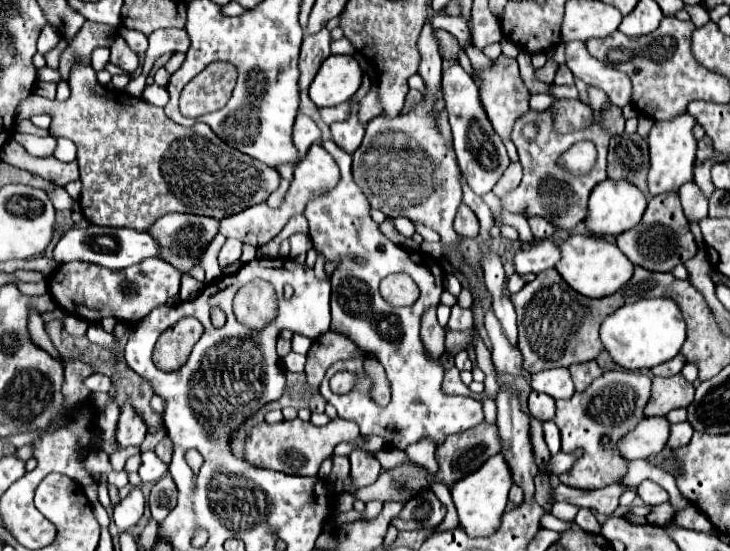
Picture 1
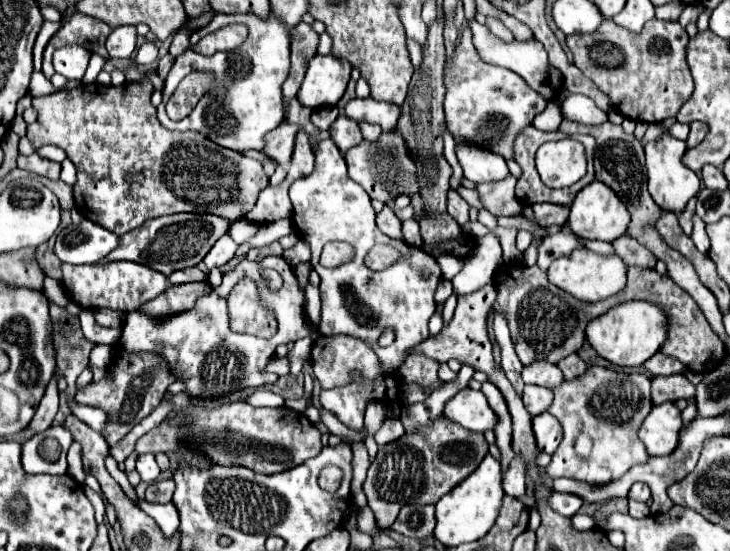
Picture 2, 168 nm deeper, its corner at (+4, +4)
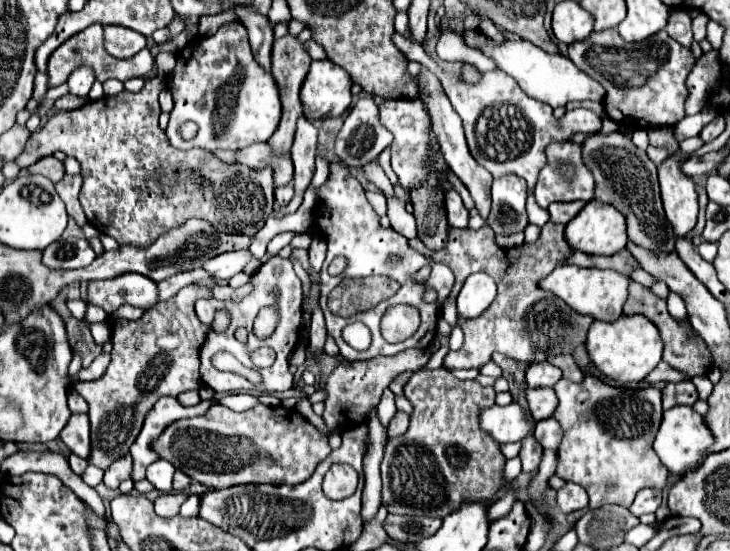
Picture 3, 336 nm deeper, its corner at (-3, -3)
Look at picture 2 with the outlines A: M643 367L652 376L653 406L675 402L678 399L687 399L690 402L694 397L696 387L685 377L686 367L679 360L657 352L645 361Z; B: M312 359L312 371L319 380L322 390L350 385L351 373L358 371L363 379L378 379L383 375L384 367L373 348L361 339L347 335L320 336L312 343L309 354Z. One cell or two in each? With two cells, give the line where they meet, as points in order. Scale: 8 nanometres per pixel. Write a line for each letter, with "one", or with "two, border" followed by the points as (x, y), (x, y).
A: two, border (683, 374), (673, 373), (670, 375), (652, 376)
B: one

